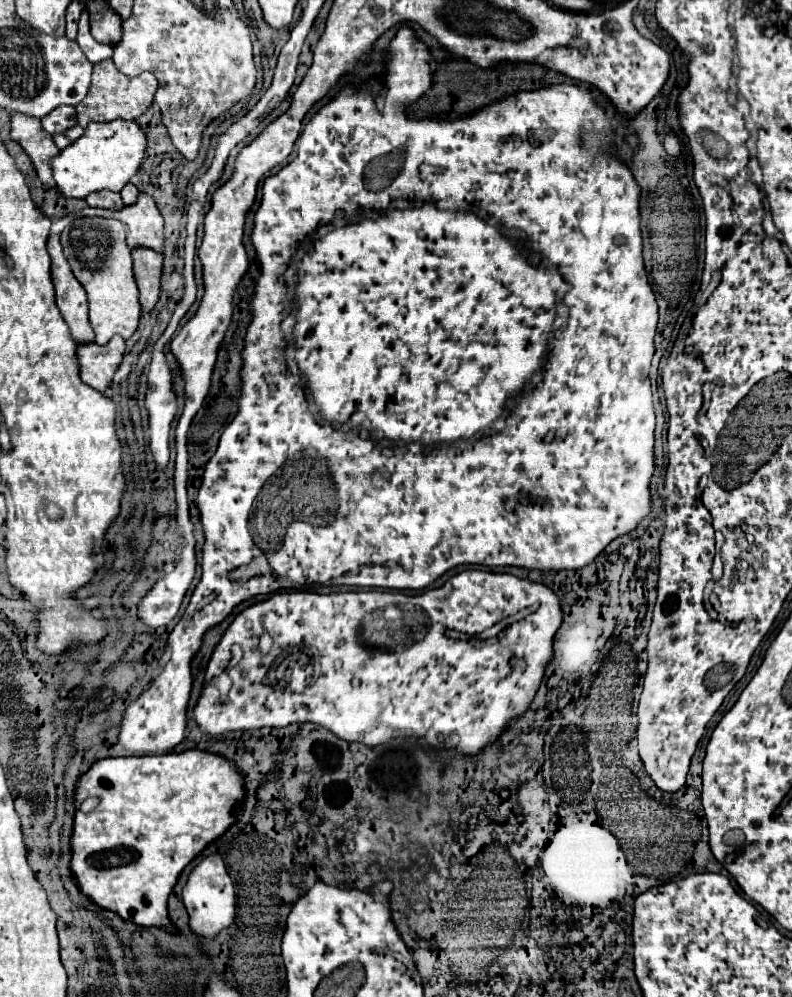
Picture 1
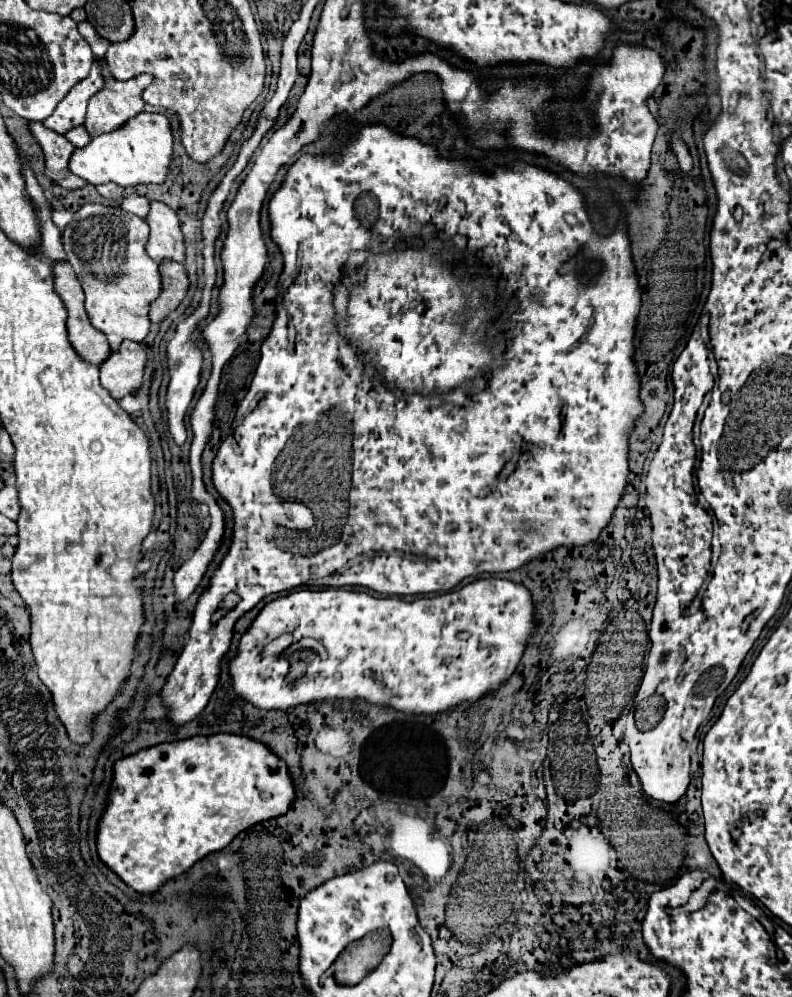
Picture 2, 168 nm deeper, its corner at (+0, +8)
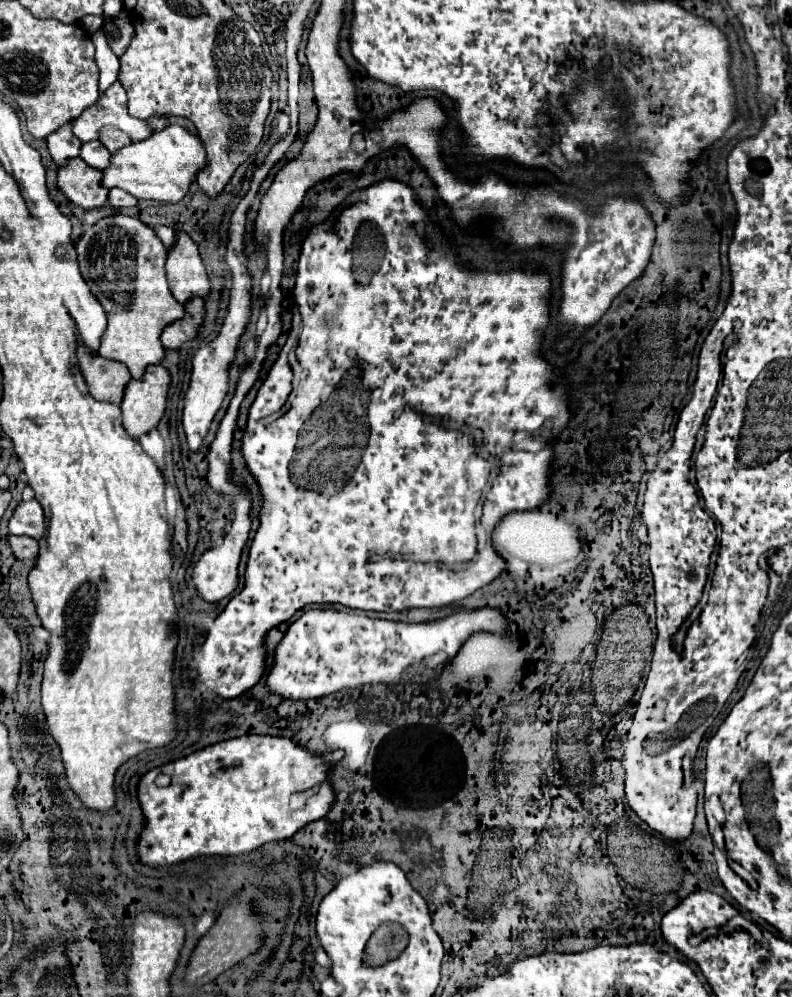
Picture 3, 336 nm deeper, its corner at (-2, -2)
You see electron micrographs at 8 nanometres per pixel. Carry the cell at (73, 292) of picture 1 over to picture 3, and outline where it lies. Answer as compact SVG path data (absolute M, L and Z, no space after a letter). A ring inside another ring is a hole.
M83 342L77 344L77 360L91 396L95 400L119 404L119 396L123 396L123 384L127 384L131 378L127 366L89 352Z

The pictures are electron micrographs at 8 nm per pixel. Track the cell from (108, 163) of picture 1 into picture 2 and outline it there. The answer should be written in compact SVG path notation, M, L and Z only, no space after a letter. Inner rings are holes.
M141 112L137 118L129 120L123 128L91 138L89 146L77 148L71 156L69 168L75 176L87 180L93 186L115 182L119 186L137 184L161 184L171 166L173 154L173 132L171 122L163 114Z

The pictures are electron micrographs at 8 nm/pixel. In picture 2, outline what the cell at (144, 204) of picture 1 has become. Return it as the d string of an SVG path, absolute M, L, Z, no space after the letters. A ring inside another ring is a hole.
M153 200L149 216L145 220L151 228L149 242L147 242L147 254L157 264L165 260L183 262L185 260L185 240L179 228L177 214L167 204Z

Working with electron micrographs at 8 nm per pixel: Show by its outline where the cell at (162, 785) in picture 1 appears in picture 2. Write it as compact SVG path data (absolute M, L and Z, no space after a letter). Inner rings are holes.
M213 734L157 744L115 764L113 792L99 822L99 856L133 890L141 894L155 892L165 880L183 874L197 860L229 846L243 830L287 814L293 798L293 780L285 762L263 742L237 734Z

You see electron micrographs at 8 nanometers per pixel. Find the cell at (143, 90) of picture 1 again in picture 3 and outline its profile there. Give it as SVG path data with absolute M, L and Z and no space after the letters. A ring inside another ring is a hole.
M115 82L103 98L99 98L83 116L75 118L73 122L73 134L81 142L91 142L99 138L99 130L103 126L117 126L121 132L129 134L131 140L141 142L147 140L151 134L151 126L147 120L137 120L129 116L127 112L127 94L123 92L123 86Z

